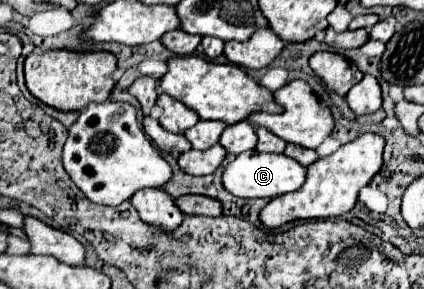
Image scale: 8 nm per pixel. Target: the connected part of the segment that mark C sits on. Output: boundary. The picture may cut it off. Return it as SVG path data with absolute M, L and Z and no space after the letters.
M242 152L224 170L224 188L238 198L276 198L298 190L306 180L306 168L286 154L266 154L266 152Z

